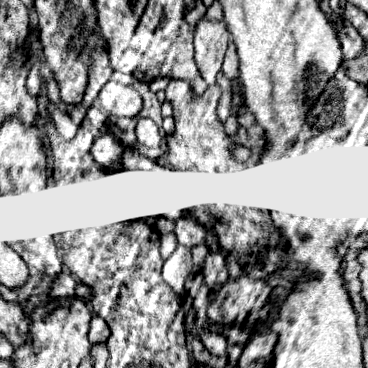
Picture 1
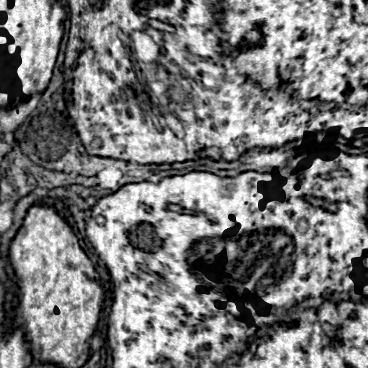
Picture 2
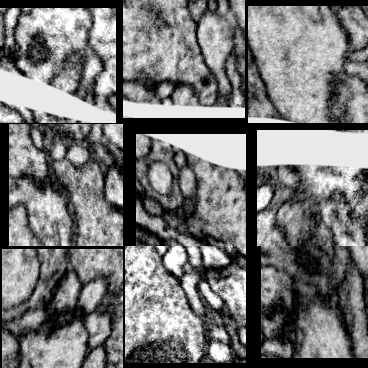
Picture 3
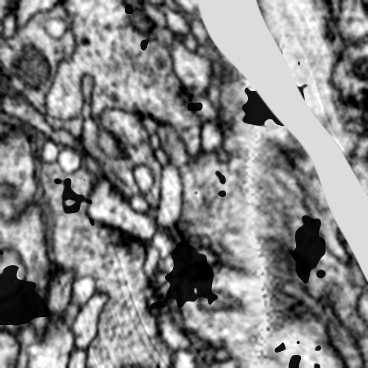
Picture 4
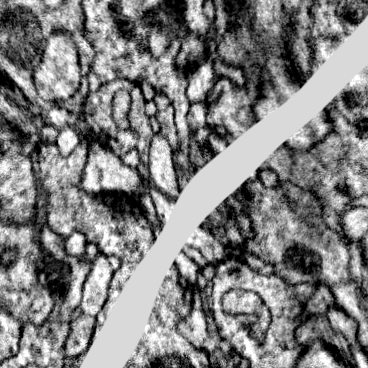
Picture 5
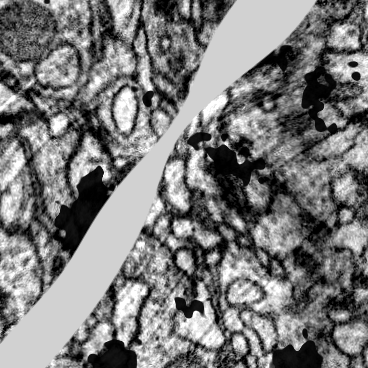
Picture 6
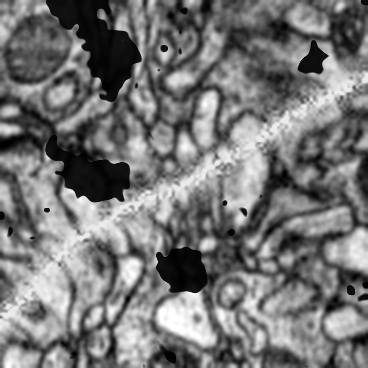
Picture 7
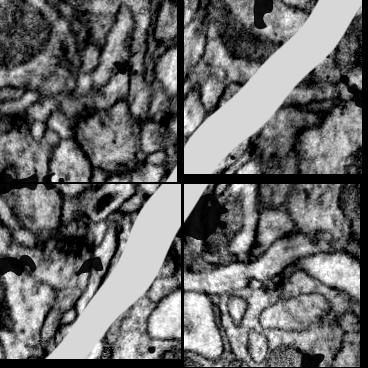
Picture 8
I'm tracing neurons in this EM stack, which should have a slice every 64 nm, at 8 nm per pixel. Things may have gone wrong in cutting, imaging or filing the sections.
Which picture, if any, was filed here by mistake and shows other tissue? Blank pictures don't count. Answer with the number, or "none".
2

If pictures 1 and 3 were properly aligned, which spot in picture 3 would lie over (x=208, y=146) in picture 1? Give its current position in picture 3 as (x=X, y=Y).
(x=227, y=200)

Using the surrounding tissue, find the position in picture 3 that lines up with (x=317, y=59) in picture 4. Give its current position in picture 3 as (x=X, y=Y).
(x=311, y=57)

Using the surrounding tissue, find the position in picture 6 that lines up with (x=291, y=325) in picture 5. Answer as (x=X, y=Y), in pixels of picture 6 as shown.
(x=297, y=325)

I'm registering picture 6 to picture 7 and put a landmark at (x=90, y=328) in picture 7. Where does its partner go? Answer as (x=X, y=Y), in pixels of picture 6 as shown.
(x=96, y=347)

